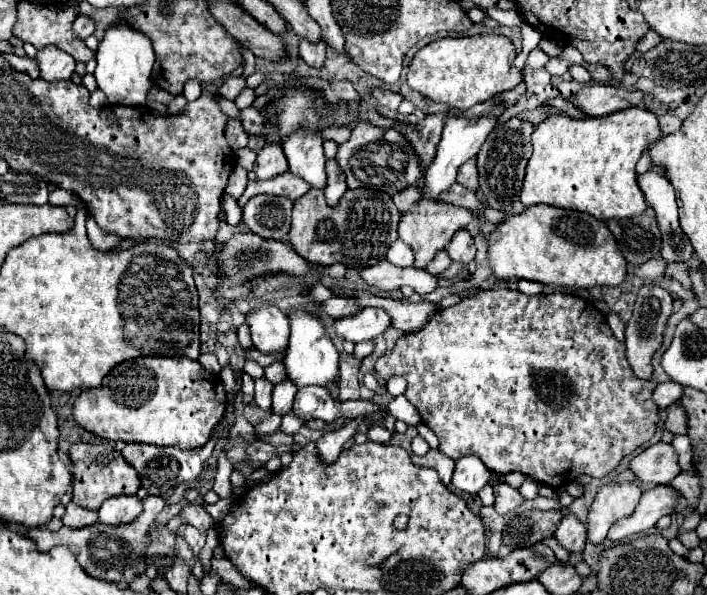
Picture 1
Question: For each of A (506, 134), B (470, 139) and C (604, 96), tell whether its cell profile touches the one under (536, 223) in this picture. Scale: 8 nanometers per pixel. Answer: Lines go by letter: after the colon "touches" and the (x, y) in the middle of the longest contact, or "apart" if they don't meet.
A: touches (516, 214)
B: apart
C: apart

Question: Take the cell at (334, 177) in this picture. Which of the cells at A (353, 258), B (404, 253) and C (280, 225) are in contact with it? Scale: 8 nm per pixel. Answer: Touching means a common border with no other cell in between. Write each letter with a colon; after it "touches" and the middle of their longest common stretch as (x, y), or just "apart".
A: touches (326, 199)
B: apart
C: apart

